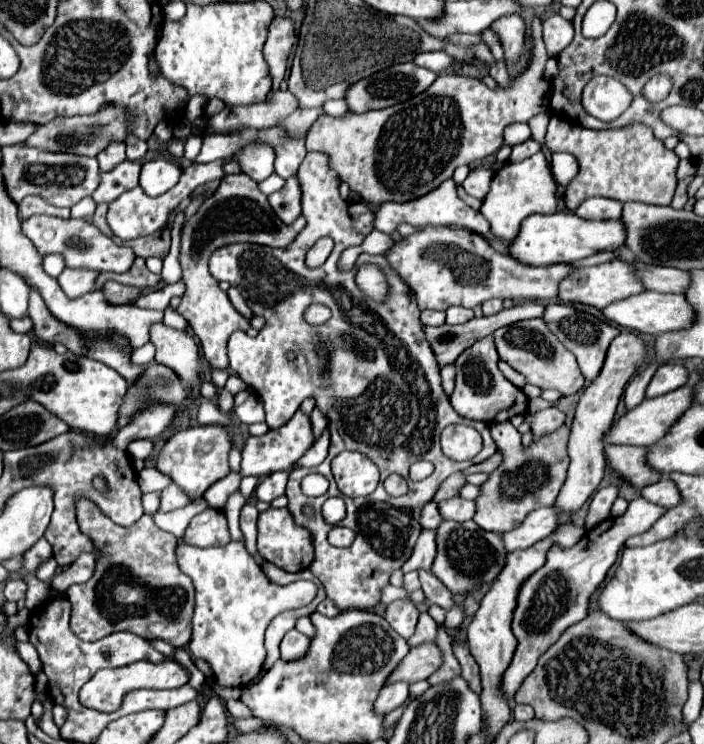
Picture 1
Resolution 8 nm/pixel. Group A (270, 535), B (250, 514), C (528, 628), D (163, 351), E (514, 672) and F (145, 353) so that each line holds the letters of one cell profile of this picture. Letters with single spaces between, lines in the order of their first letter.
A
B
C E
D
F

